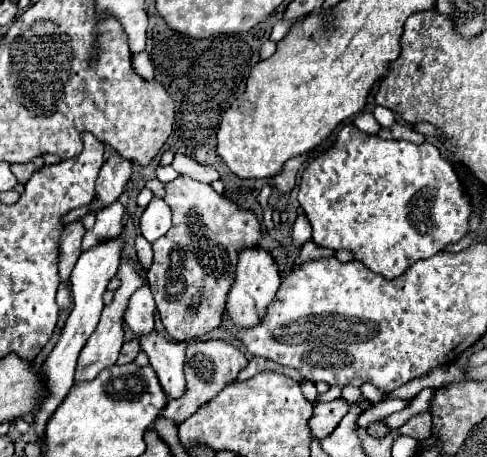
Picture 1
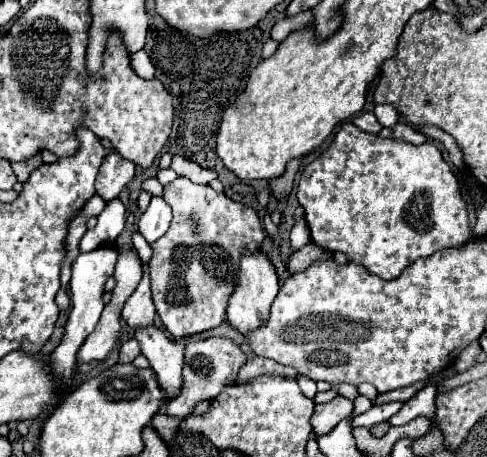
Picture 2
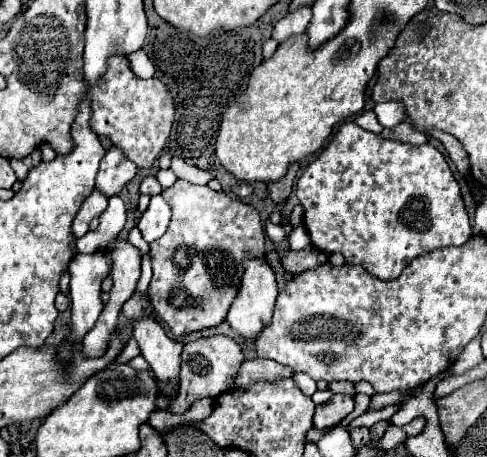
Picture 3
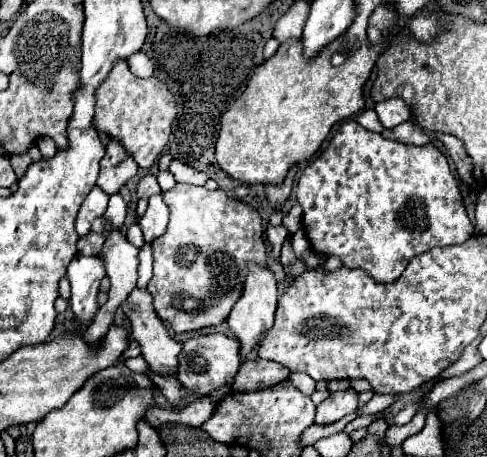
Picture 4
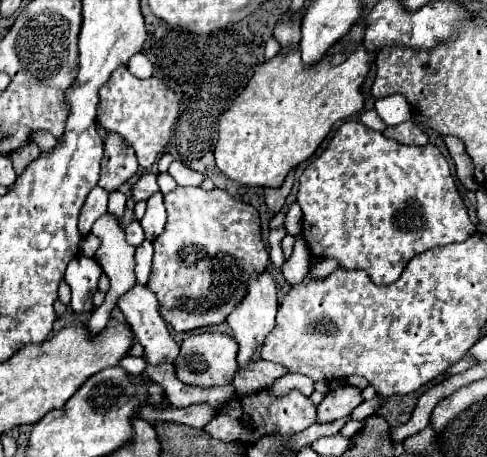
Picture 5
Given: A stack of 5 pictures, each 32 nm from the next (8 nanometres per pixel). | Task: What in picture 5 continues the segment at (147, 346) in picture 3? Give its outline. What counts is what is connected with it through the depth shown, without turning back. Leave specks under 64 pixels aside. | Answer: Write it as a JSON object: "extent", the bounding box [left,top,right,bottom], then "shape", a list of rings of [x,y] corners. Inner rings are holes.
{"extent":[118,282,180,364],"shape":[[[136,282],[124,296],[120,296],[118,308],[122,310],[126,322],[132,326],[136,340],[144,346],[146,360],[150,364],[160,364],[164,360],[168,360],[168,362],[174,362],[176,360],[178,350],[180,350],[180,344],[172,340],[172,336],[168,332],[168,326],[166,326],[164,318],[160,316],[160,304],[156,300],[156,294],[146,284],[138,284]]]}

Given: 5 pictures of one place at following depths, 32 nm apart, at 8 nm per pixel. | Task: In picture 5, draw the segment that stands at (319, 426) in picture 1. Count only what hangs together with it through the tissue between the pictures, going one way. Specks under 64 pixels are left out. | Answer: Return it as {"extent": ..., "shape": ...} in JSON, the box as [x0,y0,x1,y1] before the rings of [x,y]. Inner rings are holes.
{"extent":[318,386,362,422],"shape":[[[340,386],[330,390],[318,406],[318,422],[332,422],[348,416],[358,404],[362,404],[362,392],[356,386]]]}

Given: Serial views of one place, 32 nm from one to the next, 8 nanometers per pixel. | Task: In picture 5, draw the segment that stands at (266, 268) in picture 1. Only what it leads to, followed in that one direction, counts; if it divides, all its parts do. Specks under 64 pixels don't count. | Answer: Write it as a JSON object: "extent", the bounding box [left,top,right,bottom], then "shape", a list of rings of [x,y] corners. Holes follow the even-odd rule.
{"extent":[228,272,278,370],"shape":[[[262,272],[262,274],[252,278],[252,282],[248,284],[246,298],[228,316],[228,326],[232,328],[232,334],[234,334],[234,338],[236,338],[238,346],[240,346],[238,348],[238,368],[240,370],[246,368],[254,360],[254,354],[262,346],[264,338],[268,336],[268,332],[272,332],[272,328],[276,324],[276,312],[278,312],[276,284],[274,284],[274,280],[272,280],[272,276],[268,272]]]}

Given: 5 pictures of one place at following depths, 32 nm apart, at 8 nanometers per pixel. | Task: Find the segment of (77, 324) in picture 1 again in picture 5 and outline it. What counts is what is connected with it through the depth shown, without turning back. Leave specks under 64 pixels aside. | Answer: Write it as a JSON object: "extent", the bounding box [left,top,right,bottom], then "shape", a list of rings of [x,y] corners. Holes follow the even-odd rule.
{"extent":[64,256,102,312],"shape":[[[76,256],[68,264],[64,280],[72,290],[70,306],[72,306],[74,312],[92,310],[92,294],[96,292],[100,276],[102,276],[102,268],[94,258]]]}

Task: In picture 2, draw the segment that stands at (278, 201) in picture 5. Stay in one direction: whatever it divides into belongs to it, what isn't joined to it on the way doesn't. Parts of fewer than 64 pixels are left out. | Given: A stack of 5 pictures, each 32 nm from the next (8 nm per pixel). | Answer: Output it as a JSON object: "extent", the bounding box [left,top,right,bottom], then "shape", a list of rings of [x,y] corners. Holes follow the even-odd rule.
{"extent":[268,160,300,200],"shape":[[[292,160],[292,162],[288,162],[286,172],[284,172],[282,178],[276,178],[276,180],[270,180],[270,182],[268,182],[268,186],[270,186],[270,190],[272,190],[272,196],[274,196],[276,200],[282,200],[282,198],[286,198],[286,196],[292,192],[294,176],[296,176],[298,168],[300,168],[300,160]]]}

